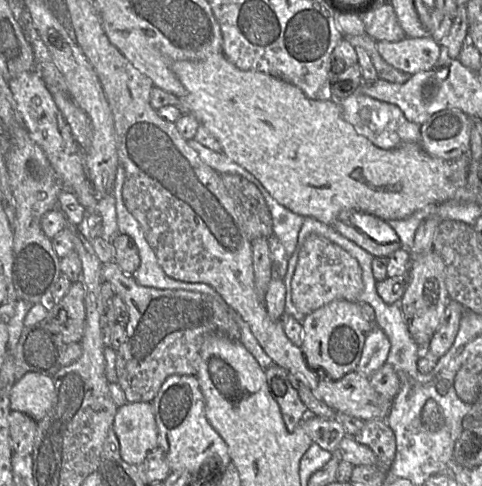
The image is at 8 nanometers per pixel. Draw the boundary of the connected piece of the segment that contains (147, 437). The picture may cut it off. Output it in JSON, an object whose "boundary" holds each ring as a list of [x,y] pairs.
{"boundary":[[[128,402],[118,407],[112,429],[119,441],[120,455],[128,464],[143,464],[148,455],[158,448],[158,429],[150,403]]]}

